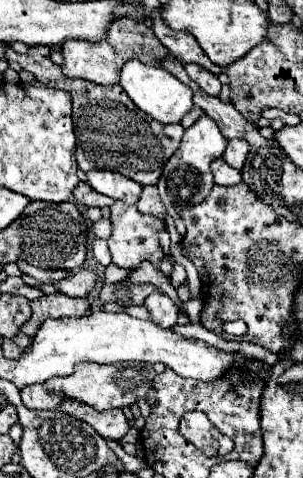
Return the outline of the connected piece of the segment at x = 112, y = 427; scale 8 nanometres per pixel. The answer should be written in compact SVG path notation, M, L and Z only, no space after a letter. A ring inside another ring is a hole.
M63 399L63 403L59 403L59 411L89 423L103 439L115 439L119 441L127 431L129 431L129 423L127 417L123 415L123 411L97 411L87 403L79 403L75 399Z

